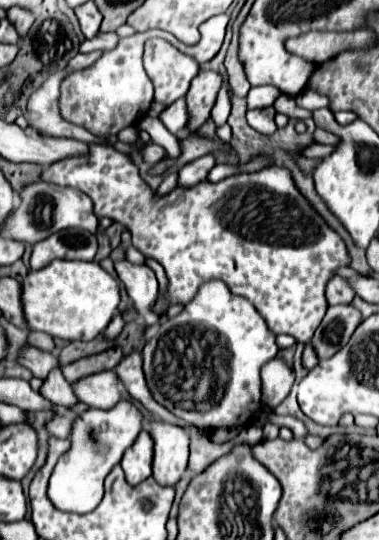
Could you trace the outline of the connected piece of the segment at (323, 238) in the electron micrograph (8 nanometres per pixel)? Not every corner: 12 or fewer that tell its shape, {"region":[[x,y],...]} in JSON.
{"region":[[112,146],[48,166],[164,266],[306,344],[344,240],[288,168],[158,196]]}

